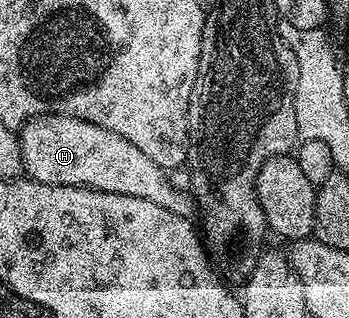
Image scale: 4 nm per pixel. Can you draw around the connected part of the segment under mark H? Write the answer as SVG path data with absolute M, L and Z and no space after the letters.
M35 116L22 125L17 138L22 151L22 172L31 180L128 194L156 202L156 206L177 216L189 217L190 211L195 211L191 193L174 188L167 169L152 162L128 138L120 138L120 134L104 130L104 126L71 116Z

